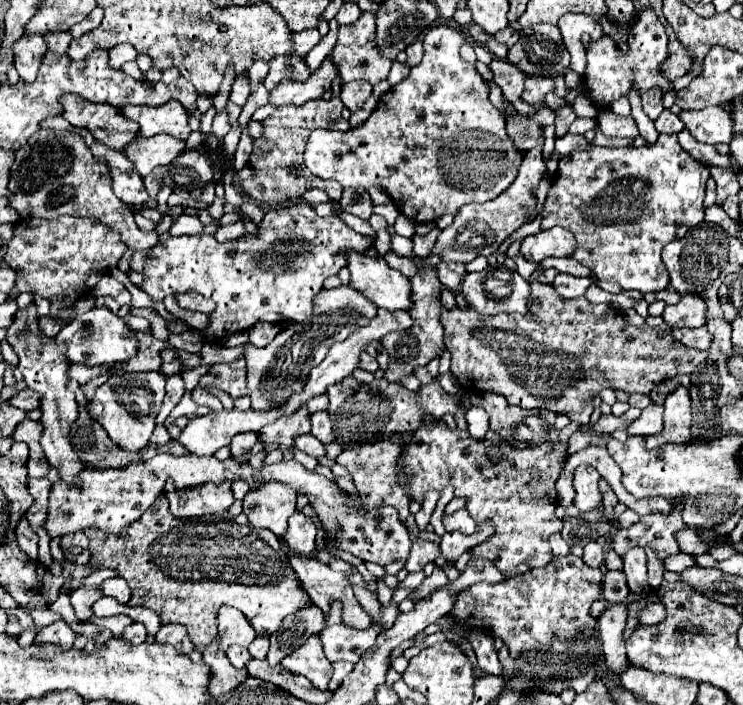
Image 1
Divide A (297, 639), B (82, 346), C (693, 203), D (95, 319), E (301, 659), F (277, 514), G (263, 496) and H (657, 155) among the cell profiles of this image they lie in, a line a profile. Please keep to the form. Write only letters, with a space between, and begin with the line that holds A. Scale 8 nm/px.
A
B D
C H
E
F G

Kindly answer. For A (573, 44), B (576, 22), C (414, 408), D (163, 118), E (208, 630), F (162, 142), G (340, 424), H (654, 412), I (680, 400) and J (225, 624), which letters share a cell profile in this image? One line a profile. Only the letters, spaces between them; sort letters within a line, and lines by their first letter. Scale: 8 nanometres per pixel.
A B
C G
D
E
F
H
I
J

